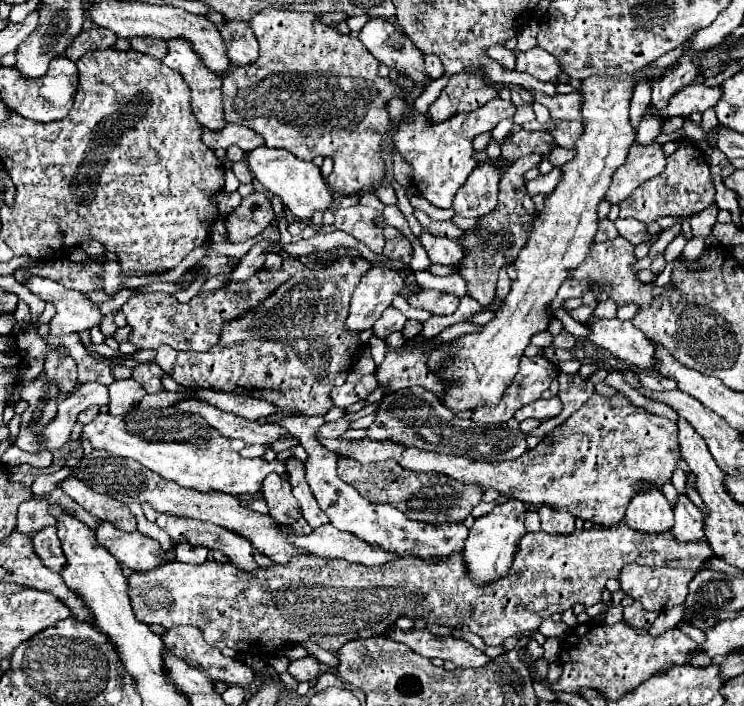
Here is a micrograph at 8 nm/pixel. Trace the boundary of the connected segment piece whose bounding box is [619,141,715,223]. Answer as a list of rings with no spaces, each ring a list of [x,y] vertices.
[[[687,141],[677,143],[677,151],[667,157],[665,171],[643,185],[639,185],[625,201],[619,203],[619,217],[633,217],[637,221],[655,221],[665,215],[695,215],[703,211],[715,199],[715,187],[711,181],[709,165],[703,151],[697,145],[687,145]]]

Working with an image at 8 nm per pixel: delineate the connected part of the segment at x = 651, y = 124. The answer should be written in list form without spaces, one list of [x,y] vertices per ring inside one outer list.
[[[645,113],[641,123],[639,123],[639,129],[637,129],[637,143],[639,145],[649,145],[653,143],[653,139],[659,135],[659,123],[661,123],[661,117],[659,115],[653,115],[653,113]]]

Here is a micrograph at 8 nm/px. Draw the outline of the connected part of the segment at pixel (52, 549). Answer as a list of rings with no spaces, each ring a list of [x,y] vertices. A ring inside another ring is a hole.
[[[45,527],[33,535],[33,549],[45,567],[53,571],[61,571],[65,565],[65,557],[61,551],[61,541],[57,537],[57,527]]]

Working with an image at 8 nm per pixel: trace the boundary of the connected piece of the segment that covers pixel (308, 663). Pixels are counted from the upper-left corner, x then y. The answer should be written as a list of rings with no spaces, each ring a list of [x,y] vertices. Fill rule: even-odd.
[[[307,655],[303,659],[291,661],[289,663],[289,673],[297,679],[297,681],[309,681],[313,683],[319,677],[319,661],[315,655]]]

